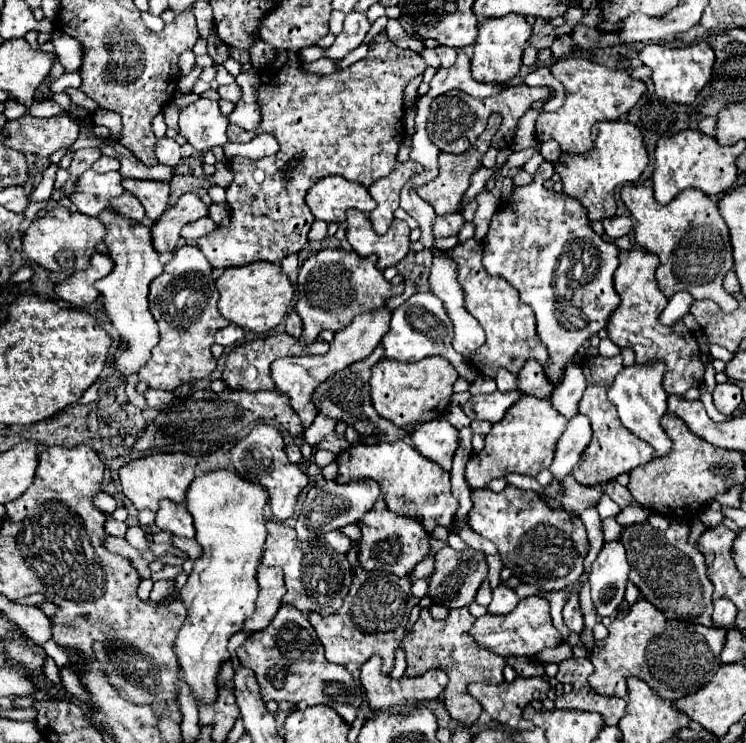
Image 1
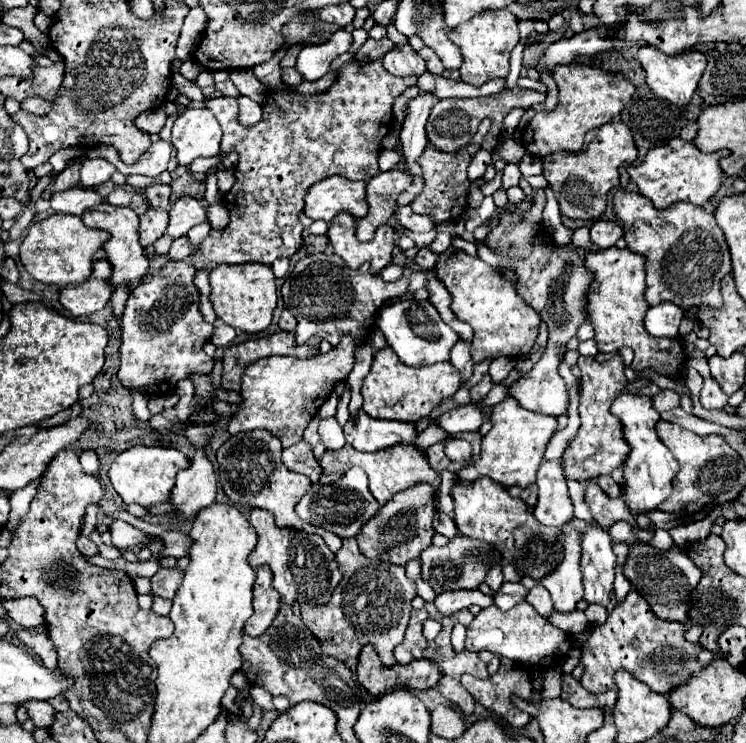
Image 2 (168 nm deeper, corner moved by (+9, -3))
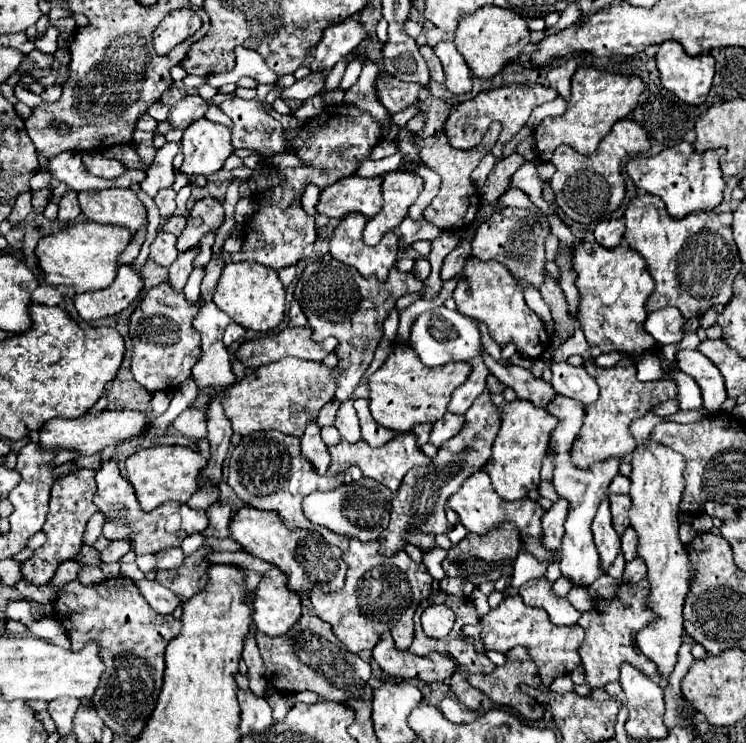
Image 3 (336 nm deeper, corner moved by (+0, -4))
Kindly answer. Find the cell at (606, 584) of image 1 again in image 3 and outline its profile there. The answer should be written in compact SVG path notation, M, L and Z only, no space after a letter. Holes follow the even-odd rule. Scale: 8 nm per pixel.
M608 497L600 503L594 523L592 523L592 533L594 533L594 543L598 547L598 553L602 557L602 567L608 569L608 565L614 561L614 557L620 551L620 537L612 527L612 517L610 517L610 505Z

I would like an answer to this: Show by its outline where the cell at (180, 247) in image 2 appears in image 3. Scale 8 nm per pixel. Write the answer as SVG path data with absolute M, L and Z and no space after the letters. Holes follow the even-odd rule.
M188 249L188 251L180 253L178 259L170 265L168 283L172 285L172 289L176 289L176 291L184 289L184 285L188 281L188 275L192 273L192 261L194 261L196 255L198 255L198 249Z

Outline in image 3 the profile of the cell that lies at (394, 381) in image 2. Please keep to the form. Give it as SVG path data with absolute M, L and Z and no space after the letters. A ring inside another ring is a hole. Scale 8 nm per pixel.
M396 343L378 371L370 375L370 411L378 425L396 433L410 431L418 423L436 423L444 417L448 401L458 385L470 375L467 362L450 362L442 367L424 367L410 345Z

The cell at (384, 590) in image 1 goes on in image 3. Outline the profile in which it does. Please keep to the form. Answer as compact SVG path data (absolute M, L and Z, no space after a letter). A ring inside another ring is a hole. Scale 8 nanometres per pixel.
M350 539L350 549L342 555L348 573L346 583L336 593L312 591L310 601L314 613L328 621L336 637L346 645L350 653L360 653L364 649L374 649L380 635L390 629L396 647L408 649L414 637L414 611L430 595L432 577L424 563L416 563L408 553L400 551L394 555L382 555L378 541L356 541Z

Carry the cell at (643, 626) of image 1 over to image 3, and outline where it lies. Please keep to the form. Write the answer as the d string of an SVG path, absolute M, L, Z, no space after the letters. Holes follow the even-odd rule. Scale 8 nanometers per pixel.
M642 579L634 585L622 583L614 599L596 601L596 605L590 611L582 613L578 623L584 627L586 635L584 635L584 641L578 649L578 653L582 657L582 667L586 671L586 685L590 685L592 689L604 687L604 685L616 681L622 663L634 665L644 675L654 675L654 663L648 661L648 657L644 657L640 651L636 651L636 643L634 643L634 635L644 625L648 625L654 617L652 611L646 609L646 599L648 599L648 581L646 579Z

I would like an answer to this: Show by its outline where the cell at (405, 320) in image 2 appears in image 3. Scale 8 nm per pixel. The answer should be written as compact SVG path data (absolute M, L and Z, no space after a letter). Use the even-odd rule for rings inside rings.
M444 305L434 311L426 311L416 319L416 323L412 325L410 341L420 361L428 367L440 367L450 361L470 361L474 357L480 357L486 351L482 345L478 321L464 317L458 311L450 311Z

